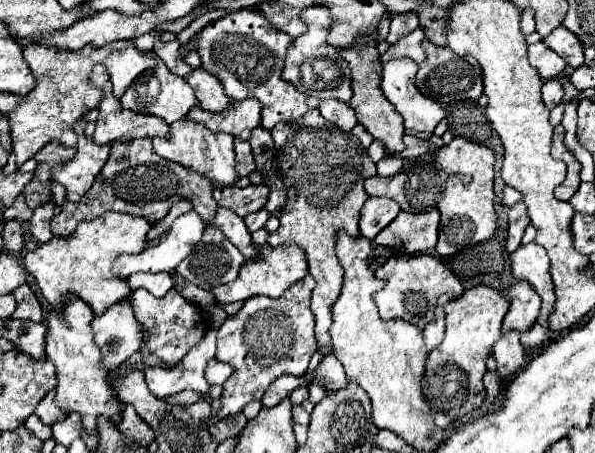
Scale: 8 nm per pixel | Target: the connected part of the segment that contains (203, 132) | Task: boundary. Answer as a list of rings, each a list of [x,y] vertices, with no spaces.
[[[182,119],[182,121],[176,121],[170,125],[170,137],[166,137],[166,139],[154,137],[152,143],[154,143],[154,151],[160,157],[196,169],[198,173],[206,175],[218,187],[232,185],[238,179],[238,175],[234,173],[234,137],[232,135],[212,133],[212,131],[208,131],[208,127],[204,127],[200,123]]]

